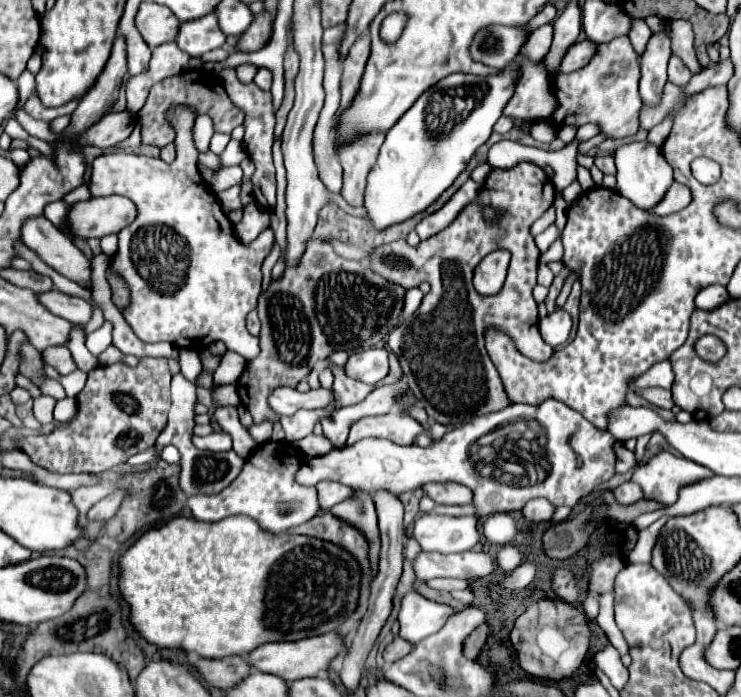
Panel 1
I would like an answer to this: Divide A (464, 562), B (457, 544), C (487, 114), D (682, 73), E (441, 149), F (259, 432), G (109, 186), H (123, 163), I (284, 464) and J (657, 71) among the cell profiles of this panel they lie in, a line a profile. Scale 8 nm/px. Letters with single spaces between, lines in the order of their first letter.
A
B
C E
D
F
G H
I
J

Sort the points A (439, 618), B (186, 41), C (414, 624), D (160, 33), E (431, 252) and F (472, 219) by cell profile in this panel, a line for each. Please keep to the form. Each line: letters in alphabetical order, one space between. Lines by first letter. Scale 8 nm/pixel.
A C
B
D
E F

